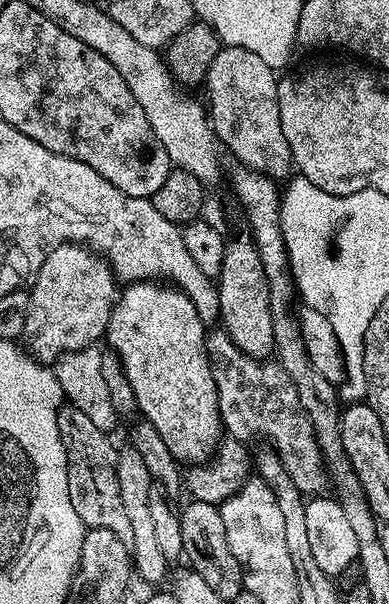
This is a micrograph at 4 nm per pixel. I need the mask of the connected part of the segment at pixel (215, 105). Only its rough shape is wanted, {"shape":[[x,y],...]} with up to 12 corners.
{"shape":[[251,50],[206,71],[210,122],[241,167],[291,175],[278,81]]}

